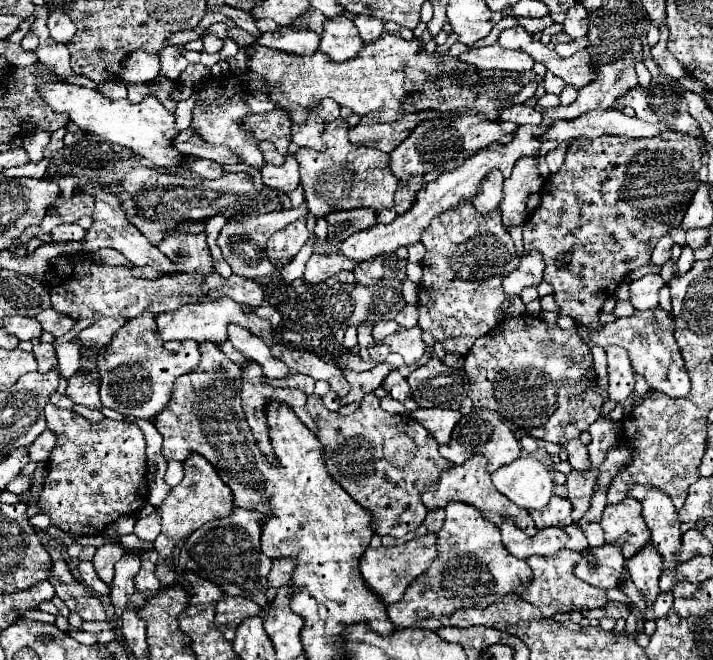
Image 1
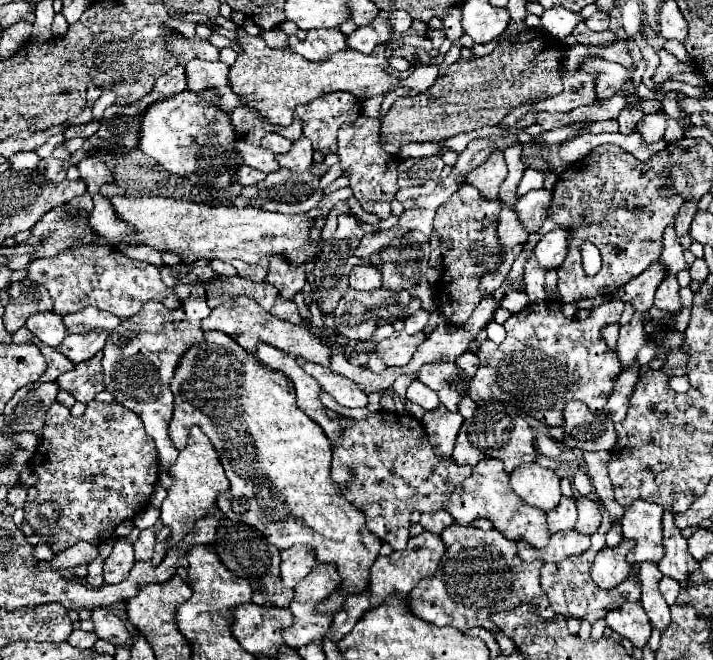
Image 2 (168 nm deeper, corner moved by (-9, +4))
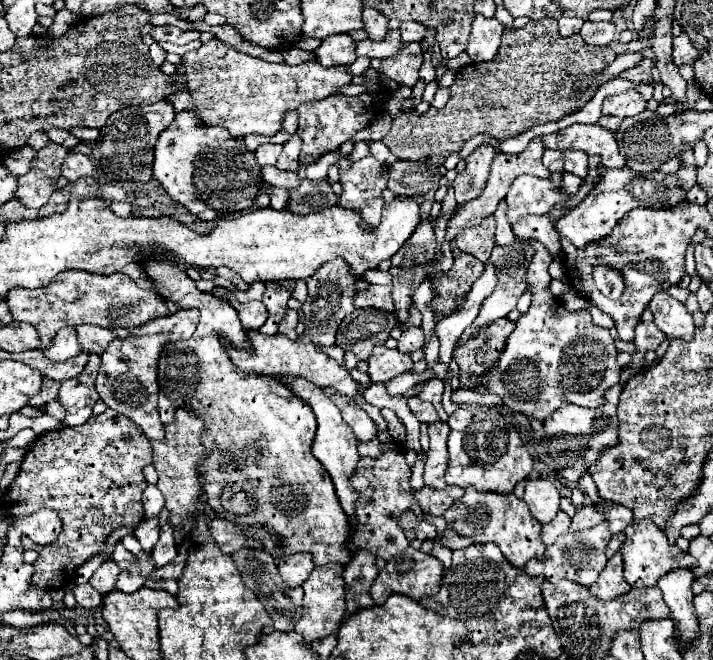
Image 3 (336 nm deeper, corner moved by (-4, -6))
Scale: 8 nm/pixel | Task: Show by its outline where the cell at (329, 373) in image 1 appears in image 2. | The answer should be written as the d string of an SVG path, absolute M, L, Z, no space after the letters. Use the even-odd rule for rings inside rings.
M295 358L297 364L307 370L307 374L311 374L325 392L329 392L341 406L347 408L363 408L367 406L367 394L361 392L361 388L357 386L357 382L331 372L327 366L317 366L311 362L305 362L301 358Z

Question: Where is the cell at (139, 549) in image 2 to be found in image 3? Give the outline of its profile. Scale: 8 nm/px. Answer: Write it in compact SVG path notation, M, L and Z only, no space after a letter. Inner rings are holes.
M148 518L148 520L142 520L136 530L134 530L134 536L138 538L140 544L144 544L144 550L152 550L154 544L158 542L158 530L160 530L160 524L158 524L158 518Z

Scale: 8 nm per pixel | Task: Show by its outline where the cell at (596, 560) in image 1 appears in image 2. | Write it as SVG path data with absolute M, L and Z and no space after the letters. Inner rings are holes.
M621 542L615 548L603 548L595 556L595 562L591 566L593 582L605 590L611 590L617 584L621 584L631 572L631 566L625 560L625 554L627 554L625 542Z

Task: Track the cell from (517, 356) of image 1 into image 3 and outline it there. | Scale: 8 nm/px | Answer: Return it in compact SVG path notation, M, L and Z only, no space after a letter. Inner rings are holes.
M534 242L536 256L528 266L528 288L532 290L532 304L526 314L516 320L514 332L508 336L508 344L498 364L484 374L486 390L498 394L508 408L526 416L544 420L562 402L572 402L586 408L600 408L604 404L604 392L620 382L620 370L616 364L618 348L610 332L592 322L588 310L568 312L552 292L548 266L552 256L548 250Z

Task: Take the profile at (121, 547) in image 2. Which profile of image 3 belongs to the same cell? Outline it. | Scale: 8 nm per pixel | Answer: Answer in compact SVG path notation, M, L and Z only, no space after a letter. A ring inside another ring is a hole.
M128 534L120 540L124 544L124 548L128 552L132 552L132 556L138 560L134 564L130 564L130 568L120 572L116 588L120 592L136 592L142 586L146 586L148 580L152 580L152 572L156 570L156 564L151 558L150 552L140 548L140 542L134 538L134 534Z

